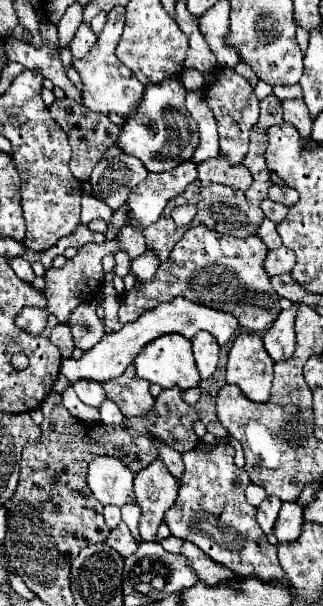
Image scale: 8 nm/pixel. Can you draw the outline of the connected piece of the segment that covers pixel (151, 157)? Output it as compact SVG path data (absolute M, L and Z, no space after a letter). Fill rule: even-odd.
M173 75L159 85L147 85L139 107L125 117L125 125L119 131L117 147L127 155L137 157L147 171L157 173L169 171L191 159L199 143L199 131L195 119L185 107L185 95L187 91L183 89L181 75Z

